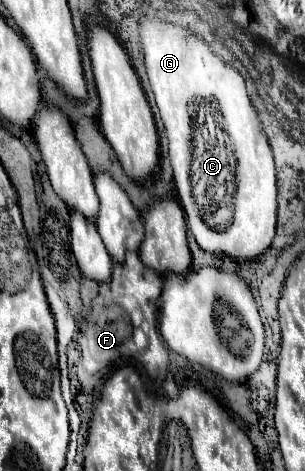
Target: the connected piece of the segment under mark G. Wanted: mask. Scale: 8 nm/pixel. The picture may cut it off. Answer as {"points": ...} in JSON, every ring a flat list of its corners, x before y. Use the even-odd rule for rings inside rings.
{"points":[[142,18,142,28,140,28,140,38,142,38,142,46,144,46,144,56,146,56,146,72,148,72,148,78,150,78,150,86,152,86,152,92,154,92,154,98,156,98,156,106,158,106,158,110,160,110,160,116,162,116,162,122,164,122,164,128,166,128,166,136,168,136,168,144,170,144,170,162,172,162,172,168,174,168,174,182,176,182,176,188,178,188,178,196,180,196,180,204,182,204,182,210,184,210,184,214,186,214,186,222,188,222,188,226,190,226,190,230,192,230,192,234,194,234,194,238,196,238,196,242,198,242,198,246,202,248,202,250,206,250,206,252,210,252,210,254,214,254,214,256,226,256,226,258,232,258,234,262,238,262,238,264,242,264,242,262,248,262,248,260,260,260,262,258,262,254,272,246,272,240,274,240,274,232,276,232,276,210,278,210,278,202,276,202,276,170,274,170,274,158,272,158,272,152,270,152,270,144,268,144,268,140,266,140,266,134,262,132,262,128,260,128,260,122,258,122,258,114,256,114,256,110,254,110,254,106,250,104,250,98,248,98,248,92,246,92,246,86,244,86,244,78,232,68,232,66,228,66,228,64,224,64,210,48,208,48,208,44,204,42,204,40,200,40,196,34,192,34,192,32,188,32,188,30,184,30,184,28,180,28,180,26,170,26,168,22,164,22,164,20,158,20,158,18],[200,104,216,104,216,110,222,114,222,118,220,118,220,128,228,134,228,138,230,138,230,150,232,150,232,154,234,154,234,160,236,160,236,168,234,168,234,184,236,184,236,190,234,190,234,200,232,200,232,222,230,222,230,226,226,226,224,230,212,230,206,222,204,222,204,218,202,218,202,214,200,214,200,210,198,210,198,206,196,206,196,202,194,202,194,198,192,198,192,186,190,186,190,160,192,160,192,114,194,112,198,112,198,108,200,108]]}

